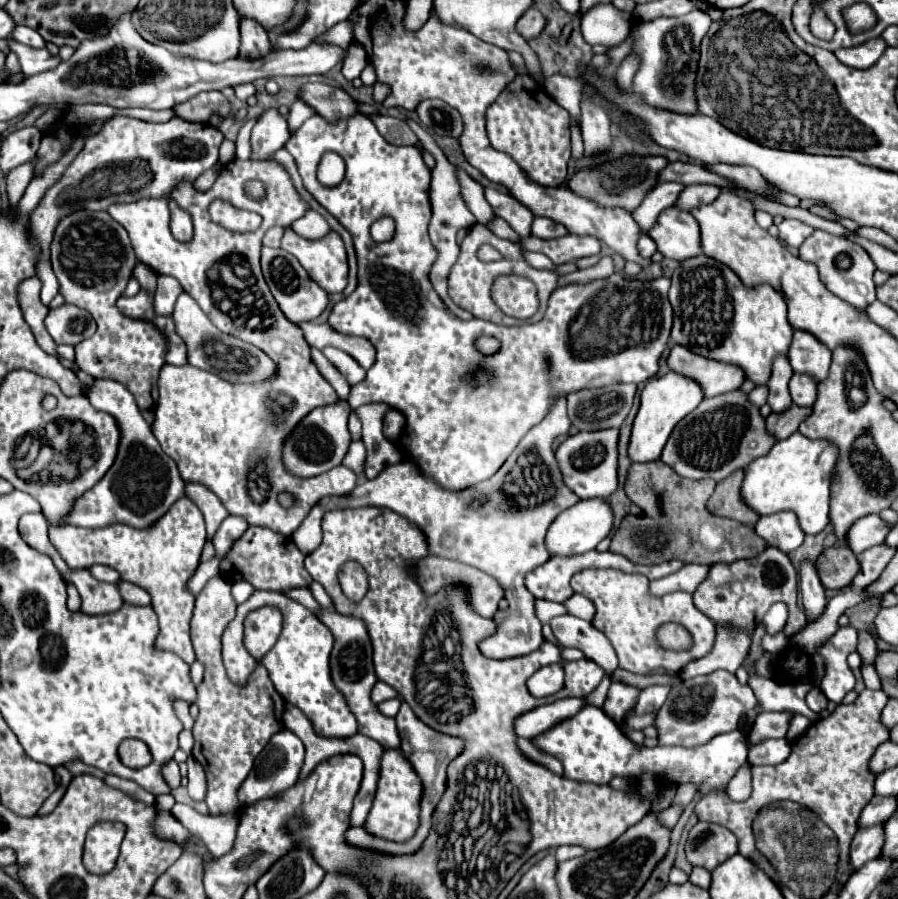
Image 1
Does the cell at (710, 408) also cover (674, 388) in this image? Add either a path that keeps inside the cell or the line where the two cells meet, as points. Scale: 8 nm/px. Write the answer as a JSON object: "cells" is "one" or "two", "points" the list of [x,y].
{"cells":"two","points":[[661,459],[662,451],[674,427],[682,419],[685,419],[686,415],[694,411],[705,398]]}

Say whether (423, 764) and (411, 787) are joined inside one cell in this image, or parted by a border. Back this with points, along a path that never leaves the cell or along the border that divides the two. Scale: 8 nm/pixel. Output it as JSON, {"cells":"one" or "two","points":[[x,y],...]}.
{"cells":"two","points":[[397,842],[407,841],[418,828],[419,806],[423,789],[420,776],[414,771],[412,764],[402,755],[400,748]]}

